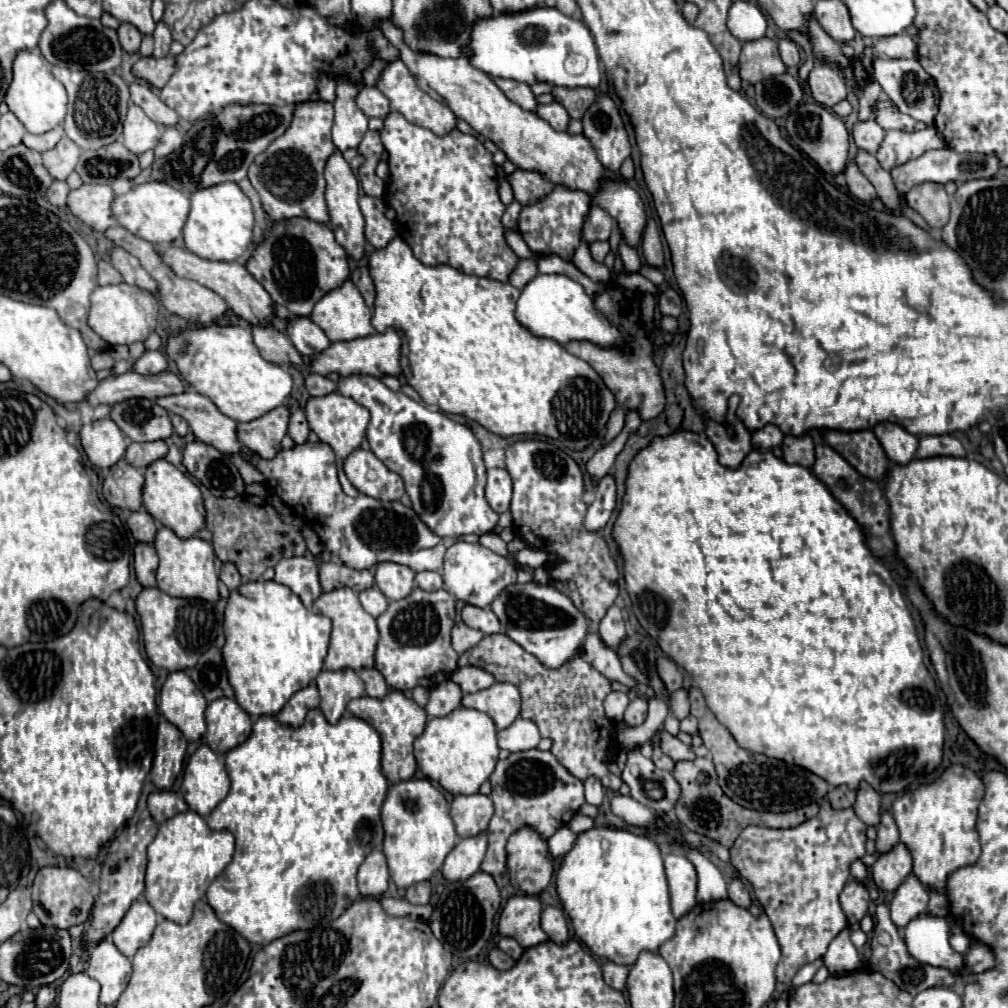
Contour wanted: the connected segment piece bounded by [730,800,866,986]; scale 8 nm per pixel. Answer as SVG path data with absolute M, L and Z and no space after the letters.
M822 800L820 812L814 818L786 830L746 826L740 832L734 846L730 848L732 866L738 870L742 878L746 878L752 884L754 894L762 904L764 912L768 914L778 936L778 944L782 950L782 958L776 968L778 982L792 986L792 978L798 972L798 968L814 962L816 958L822 958L826 954L828 944L848 924L840 908L838 894L842 892L850 878L850 864L866 854L864 844L866 844L866 824L856 816L856 812L852 808L834 810L828 800Z

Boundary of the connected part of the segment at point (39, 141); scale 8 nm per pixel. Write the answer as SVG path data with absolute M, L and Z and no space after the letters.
M56 126L44 134L26 134L24 136L24 144L32 150L38 150L38 152L44 152L44 150L50 150L52 146L56 146L56 142L64 136L64 130L62 126Z

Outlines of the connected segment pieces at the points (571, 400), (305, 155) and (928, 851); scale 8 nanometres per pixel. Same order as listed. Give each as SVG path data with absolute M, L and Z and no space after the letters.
M396 236L386 248L380 250L372 250L368 256L368 270L370 276L374 280L376 286L376 302L374 302L374 314L372 314L372 326L376 328L376 332L384 332L386 328L394 328L400 338L402 338L402 348L400 348L400 366L402 366L402 374L406 376L408 384L420 394L420 398L426 404L438 406L444 412L450 414L462 414L478 424L482 424L488 432L494 432L498 436L516 436L516 434L542 434L542 436L550 436L560 440L562 444L566 444L572 450L582 450L588 444L592 444L594 440L602 438L606 432L606 422L610 418L610 412L614 410L616 402L612 392L604 386L602 378L592 370L592 366L588 366L582 358L576 358L572 354L568 354L562 346L558 346L556 340L550 338L542 338L542 336L534 336L528 328L524 328L516 316L516 298L520 296L520 290L514 288L510 282L498 282L492 278L480 278L480 276L466 276L464 272L440 264L440 266L426 266L420 260L414 258L410 246L406 240L402 240L400 236Z
M302 102L296 104L296 118L284 136L276 138L272 146L252 162L248 178L262 198L262 206L272 220L286 220L304 216L316 222L328 222L328 208L324 200L324 166L328 156L334 152L330 128L334 122L334 108L330 102Z
M950 764L930 784L920 784L894 800L892 814L900 828L900 840L910 848L914 874L926 888L936 886L940 892L946 892L948 874L960 866L974 864L980 856L976 812L982 796L984 784L980 778L962 764Z

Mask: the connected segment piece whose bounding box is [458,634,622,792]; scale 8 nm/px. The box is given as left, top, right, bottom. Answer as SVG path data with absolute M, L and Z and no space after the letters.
M494 634L484 636L474 648L462 652L458 666L480 666L494 674L498 682L514 684L522 696L520 716L532 720L542 738L552 740L550 752L558 762L580 780L598 776L606 788L618 792L622 780L608 770L608 758L614 754L614 724L604 716L602 708L602 700L610 692L610 682L588 662L574 656L560 668L546 668L536 656L524 652L524 648L506 634Z

